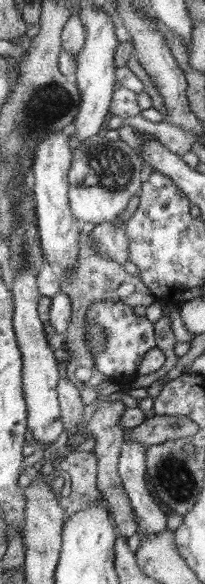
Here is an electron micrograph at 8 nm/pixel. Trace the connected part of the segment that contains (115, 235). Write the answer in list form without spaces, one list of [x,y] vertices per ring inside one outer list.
[[[119,218],[115,222],[98,224],[90,235],[99,258],[122,266],[129,260],[129,239],[125,236],[125,224],[119,224]]]

